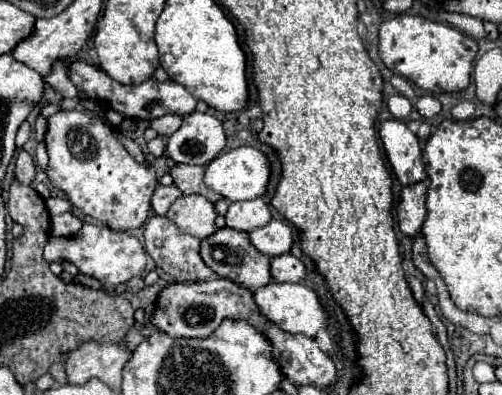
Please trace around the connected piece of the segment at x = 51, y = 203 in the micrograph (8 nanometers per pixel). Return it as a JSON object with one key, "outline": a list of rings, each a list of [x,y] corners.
{"outline":[[[50,198],[46,200],[46,208],[50,212],[50,216],[58,216],[70,210],[70,202],[66,198]]]}

